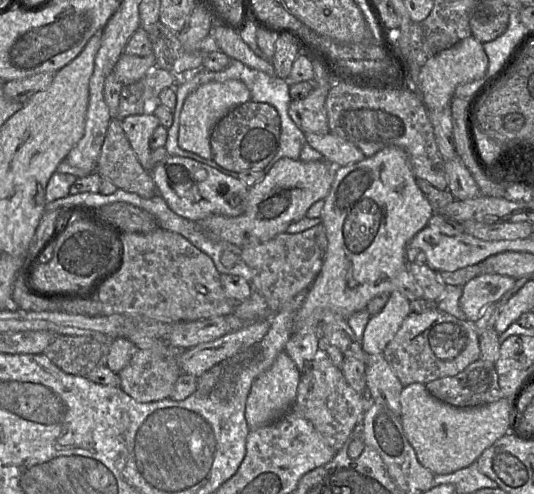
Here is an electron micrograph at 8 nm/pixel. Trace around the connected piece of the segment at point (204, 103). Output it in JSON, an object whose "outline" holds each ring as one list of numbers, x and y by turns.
{"outline":[[238,80,209,82,190,93,180,114,178,145,205,159,213,159,210,136,215,125,235,107,251,101,247,86]]}

